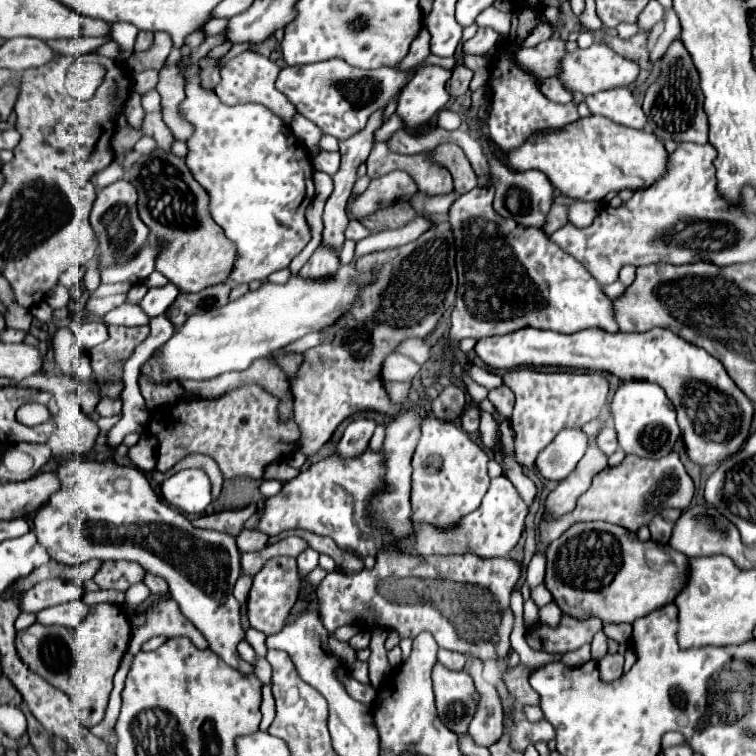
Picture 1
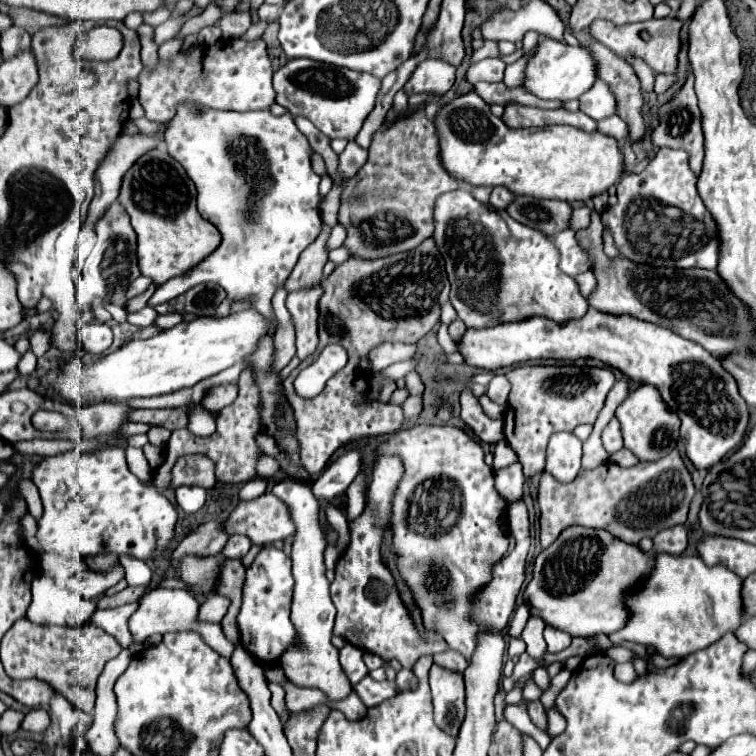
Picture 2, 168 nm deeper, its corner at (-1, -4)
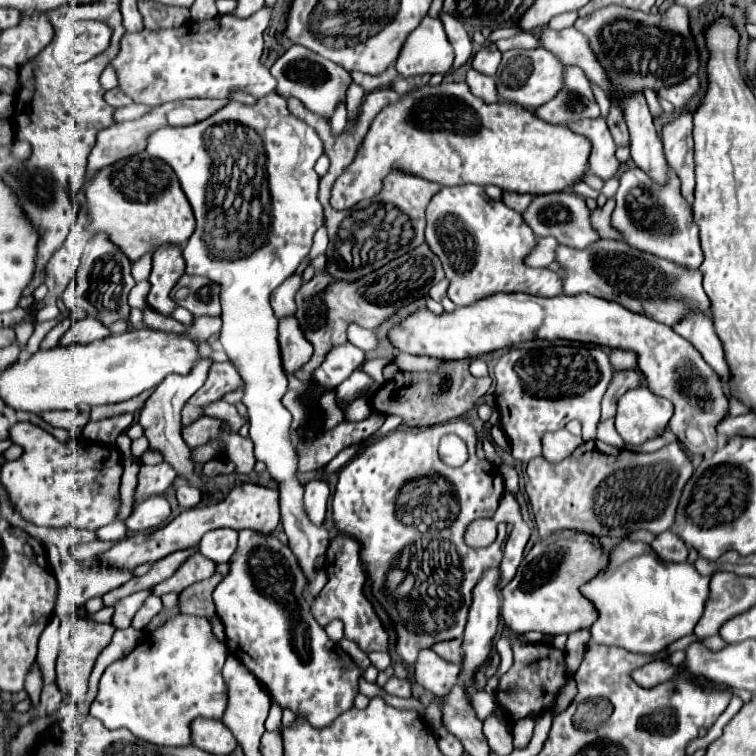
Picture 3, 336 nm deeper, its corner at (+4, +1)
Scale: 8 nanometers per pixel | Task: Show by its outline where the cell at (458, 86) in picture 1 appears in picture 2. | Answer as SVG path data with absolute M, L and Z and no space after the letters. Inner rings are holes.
M485 58L481 62L475 62L469 66L467 70L467 80L471 84L477 84L477 82L501 82L503 80L503 70L505 70L505 64L501 58Z

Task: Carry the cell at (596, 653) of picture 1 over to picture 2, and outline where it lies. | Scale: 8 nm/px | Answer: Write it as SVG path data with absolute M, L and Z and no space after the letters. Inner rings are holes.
M655 554L655 566L651 574L641 582L641 586L633 592L627 592L627 624L619 630L609 634L609 640L613 644L621 642L635 642L643 644L645 648L653 648L663 658L673 656L689 656L697 650L707 648L709 644L717 642L725 632L733 632L741 620L743 620L743 604L741 604L741 578L735 576L729 568L713 566L707 568L701 558L697 556L667 556L667 554Z

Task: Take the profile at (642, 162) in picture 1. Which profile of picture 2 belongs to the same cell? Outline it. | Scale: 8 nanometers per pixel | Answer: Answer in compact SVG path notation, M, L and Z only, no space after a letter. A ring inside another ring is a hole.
M475 92L457 96L449 104L441 106L435 116L435 128L439 136L439 158L447 174L457 182L469 186L505 186L513 194L557 198L565 202L585 202L593 196L609 190L623 176L623 154L615 138L601 132L583 132L573 126L545 126L545 128L507 128L501 118L493 116L489 104Z

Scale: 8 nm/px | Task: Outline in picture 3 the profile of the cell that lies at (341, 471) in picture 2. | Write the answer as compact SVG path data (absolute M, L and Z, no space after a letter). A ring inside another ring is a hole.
M312 479L306 483L306 493L304 493L304 507L312 523L322 523L326 515L326 503L330 497L330 487L328 481L324 479Z

